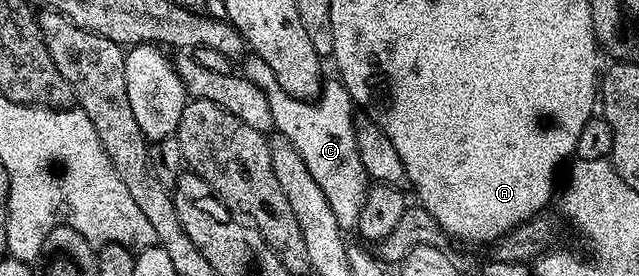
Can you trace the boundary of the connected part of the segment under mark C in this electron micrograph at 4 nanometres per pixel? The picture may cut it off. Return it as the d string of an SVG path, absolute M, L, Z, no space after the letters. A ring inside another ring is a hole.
M252 54L247 60L247 78L266 94L275 131L280 131L284 135L281 137L304 159L314 182L318 182L322 194L326 194L330 210L334 210L334 218L338 218L341 228L355 229L360 223L364 200L368 197L370 177L358 154L352 95L346 91L339 79L333 78L329 84L327 81L323 85L322 99L319 102L297 100L295 96L282 90L274 70L270 70L270 66L261 56ZM320 102L321 104L316 104Z

